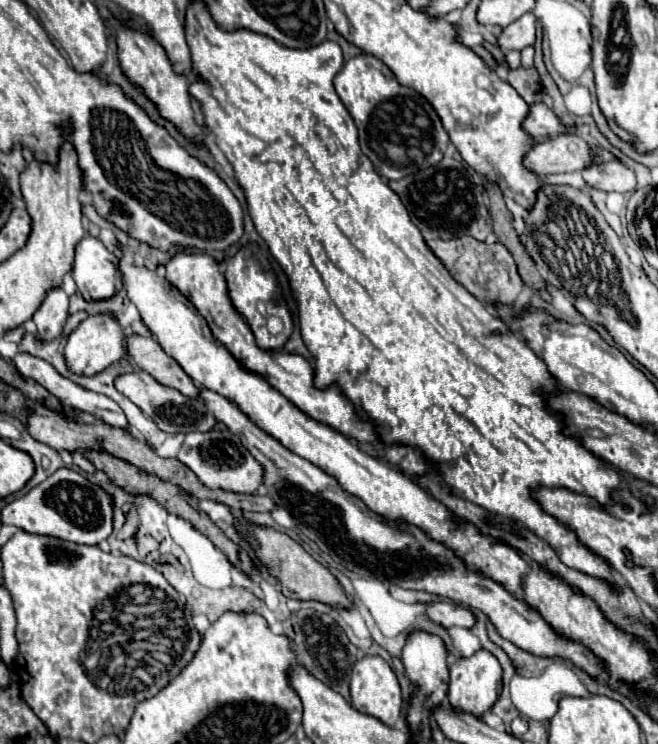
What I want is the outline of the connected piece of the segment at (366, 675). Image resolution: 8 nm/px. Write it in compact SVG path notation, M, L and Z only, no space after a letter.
M366 656L354 664L352 678L350 678L350 696L352 696L352 706L358 712L376 716L378 720L382 720L388 726L394 726L400 718L400 708L402 708L400 684L392 668L380 656Z

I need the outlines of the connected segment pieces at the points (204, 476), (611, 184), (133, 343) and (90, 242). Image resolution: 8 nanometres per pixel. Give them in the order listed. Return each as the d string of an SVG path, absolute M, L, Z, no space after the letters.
M210 430L210 432L192 432L186 436L178 460L186 464L208 488L222 488L240 494L252 494L264 482L264 466L244 450L240 438L230 430Z
M602 156L600 162L592 162L582 170L582 178L588 186L604 192L630 192L636 188L636 176L630 168L618 160L602 160Z
M130 336L126 340L128 352L132 354L132 360L136 366L152 374L160 384L180 390L184 396L200 398L200 388L188 378L188 374L182 370L182 366L168 356L162 346L150 336Z
M84 236L76 246L72 278L84 300L112 298L120 278L118 258L98 238Z

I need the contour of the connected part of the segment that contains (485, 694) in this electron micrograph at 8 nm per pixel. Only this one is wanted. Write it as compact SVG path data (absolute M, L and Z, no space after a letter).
M478 650L468 658L460 658L450 666L450 688L448 688L448 702L462 712L470 712L474 716L484 714L496 702L502 690L502 668L494 654L488 650Z

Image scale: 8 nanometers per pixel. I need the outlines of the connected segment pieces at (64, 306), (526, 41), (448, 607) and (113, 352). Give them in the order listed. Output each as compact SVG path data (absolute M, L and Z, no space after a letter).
M54 286L46 292L42 304L34 312L32 320L38 328L38 336L52 340L62 332L62 326L68 318L68 294L62 286Z
M532 12L524 14L516 22L502 28L502 32L496 36L498 46L502 52L508 50L522 50L526 46L532 46L536 40L536 16Z
M452 602L432 604L426 610L426 614L430 620L434 620L436 624L442 624L444 628L452 628L452 626L472 628L476 624L476 616L472 614L472 610L468 610L460 604L452 604Z
M112 314L88 316L66 340L66 346L64 346L66 362L68 362L70 370L74 370L76 374L86 374L86 376L96 374L96 372L104 370L106 366L118 362L122 356L126 356L124 338L126 338L126 332Z

